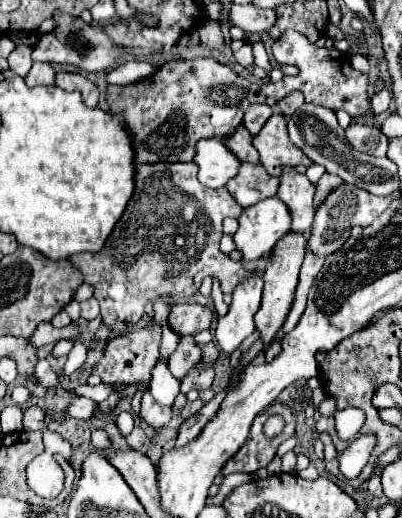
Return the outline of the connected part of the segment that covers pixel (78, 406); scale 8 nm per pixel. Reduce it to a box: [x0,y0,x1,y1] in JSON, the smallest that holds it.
[45,396,95,424]

